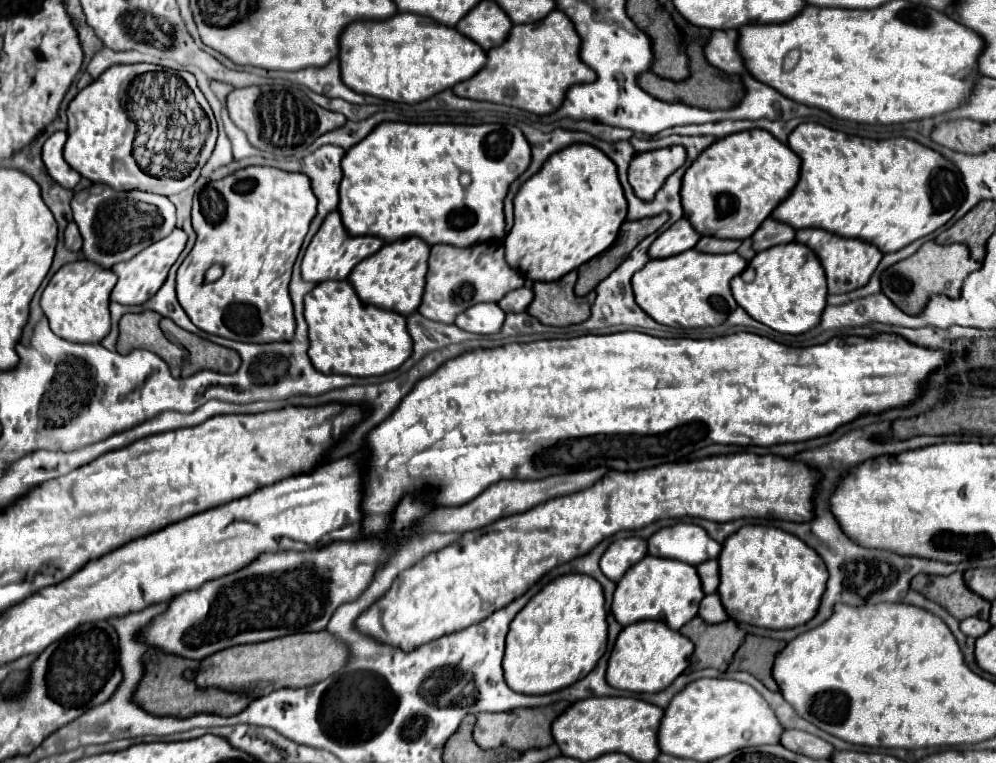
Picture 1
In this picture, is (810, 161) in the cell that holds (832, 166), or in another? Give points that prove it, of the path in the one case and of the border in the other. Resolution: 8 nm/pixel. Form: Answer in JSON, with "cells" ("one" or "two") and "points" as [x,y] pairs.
{"cells":"one","points":[[821,162]]}

